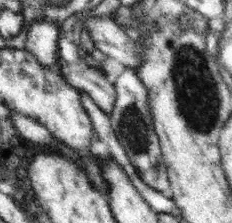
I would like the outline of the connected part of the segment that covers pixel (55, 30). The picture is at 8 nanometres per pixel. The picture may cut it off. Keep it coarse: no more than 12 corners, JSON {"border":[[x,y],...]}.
{"border":[[26,24],[26,49],[63,77],[57,56],[59,25]]}

